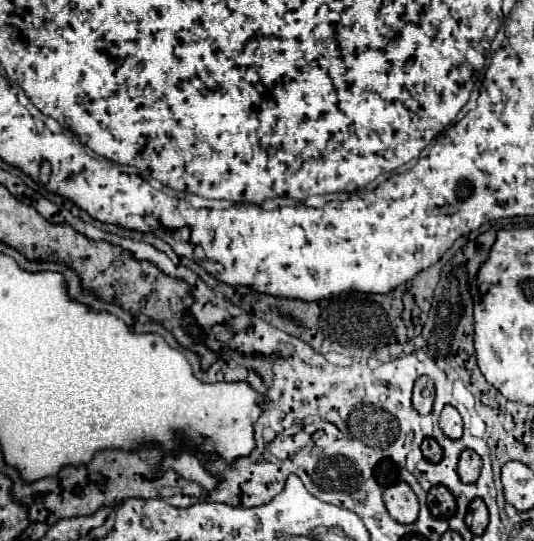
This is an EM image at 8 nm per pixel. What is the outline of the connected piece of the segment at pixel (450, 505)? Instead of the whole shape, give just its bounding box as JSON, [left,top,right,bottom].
[427,485,457,519]

